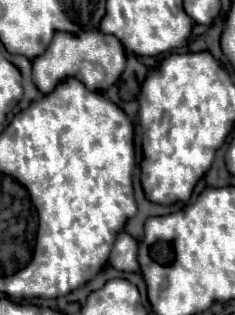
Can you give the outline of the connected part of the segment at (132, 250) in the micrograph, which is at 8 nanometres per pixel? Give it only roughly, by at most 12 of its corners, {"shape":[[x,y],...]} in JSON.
{"shape":[[126,231],[116,237],[110,265],[138,271],[138,243]]}

